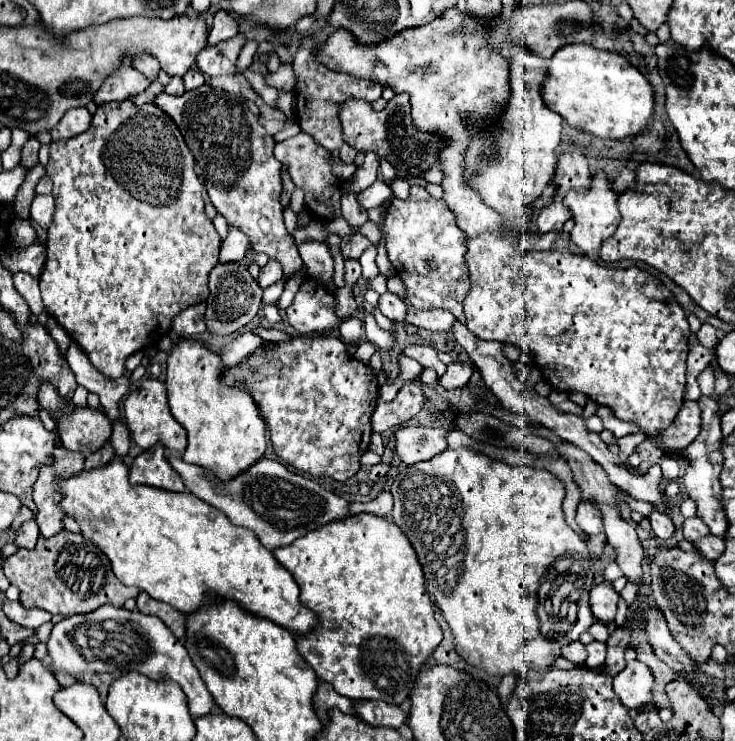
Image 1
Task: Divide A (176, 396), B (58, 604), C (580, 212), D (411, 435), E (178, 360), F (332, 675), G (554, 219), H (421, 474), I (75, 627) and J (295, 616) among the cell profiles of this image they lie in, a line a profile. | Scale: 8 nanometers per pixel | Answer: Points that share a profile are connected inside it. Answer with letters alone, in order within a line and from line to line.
A E
B
C
D
F
G
H
I
J

